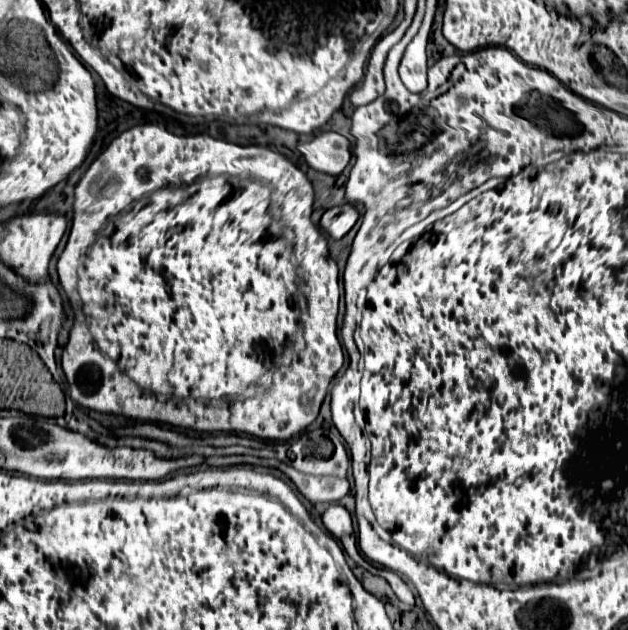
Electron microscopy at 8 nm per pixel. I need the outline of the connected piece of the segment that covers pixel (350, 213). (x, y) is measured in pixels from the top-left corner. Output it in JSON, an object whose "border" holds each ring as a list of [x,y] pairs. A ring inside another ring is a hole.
{"border":[[[342,203],[338,207],[332,207],[322,217],[322,227],[328,231],[330,237],[342,239],[358,221],[360,213],[358,207],[352,203]]]}

